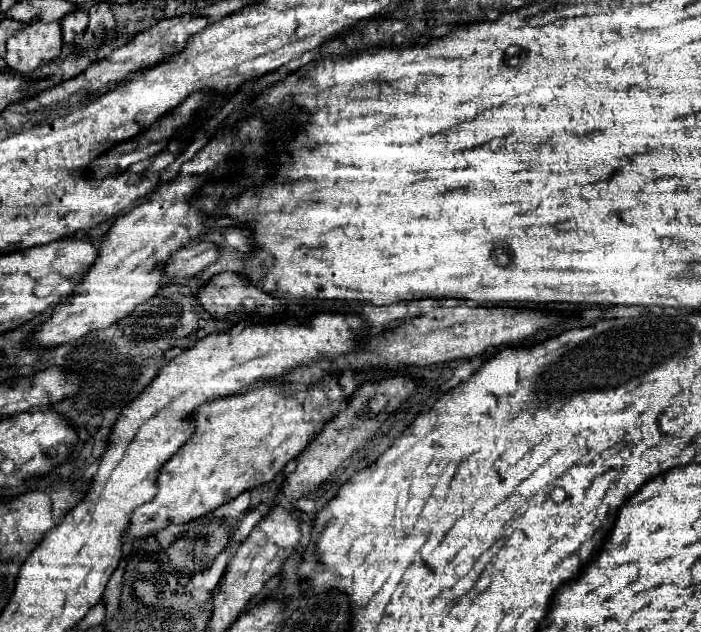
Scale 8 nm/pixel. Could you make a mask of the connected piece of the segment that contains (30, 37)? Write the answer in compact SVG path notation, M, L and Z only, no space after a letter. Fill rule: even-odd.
M30 22L24 30L8 40L6 50L6 64L8 68L30 74L38 66L48 64L60 56L62 50L62 36L58 22Z

